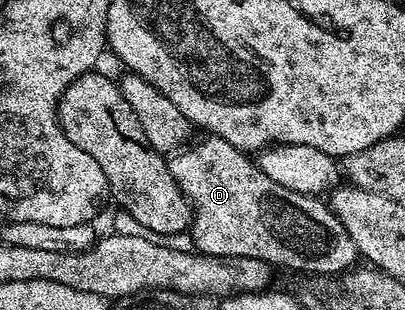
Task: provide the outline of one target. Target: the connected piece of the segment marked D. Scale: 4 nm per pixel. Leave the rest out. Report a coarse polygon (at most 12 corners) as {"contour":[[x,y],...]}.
{"contour":[[217,135],[168,159],[202,255],[336,277],[357,262],[321,198]]}

